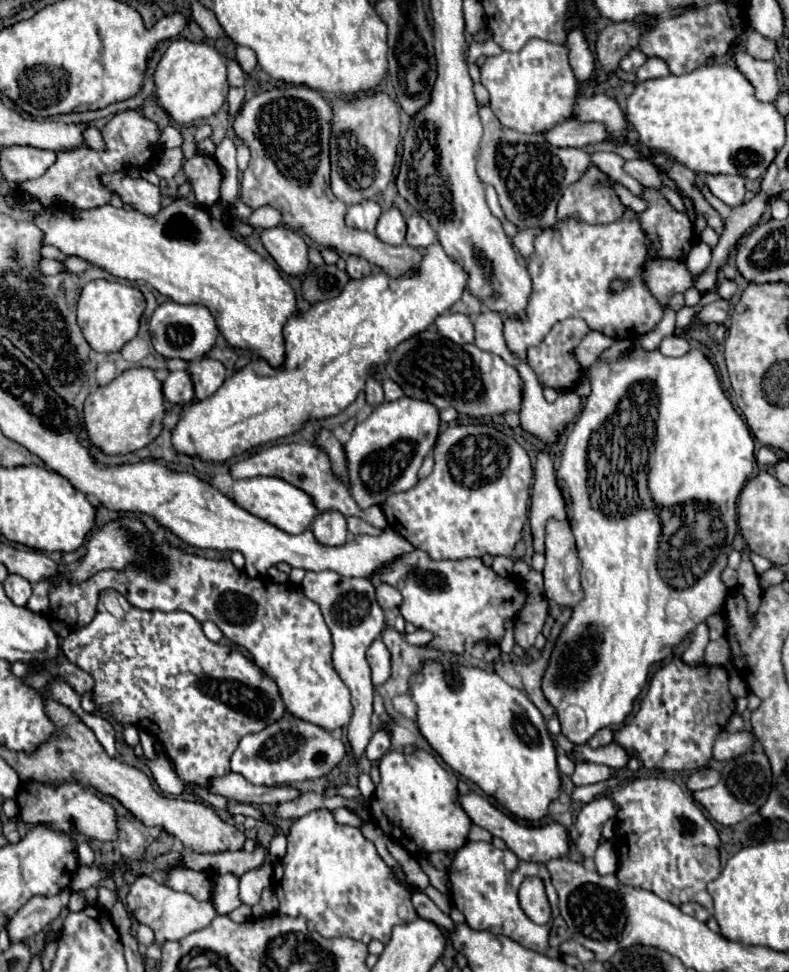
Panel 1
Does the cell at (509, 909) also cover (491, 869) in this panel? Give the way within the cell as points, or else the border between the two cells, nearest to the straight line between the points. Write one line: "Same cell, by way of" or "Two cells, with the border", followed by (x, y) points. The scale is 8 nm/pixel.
Same cell, by way of (505, 911), (500, 890)

